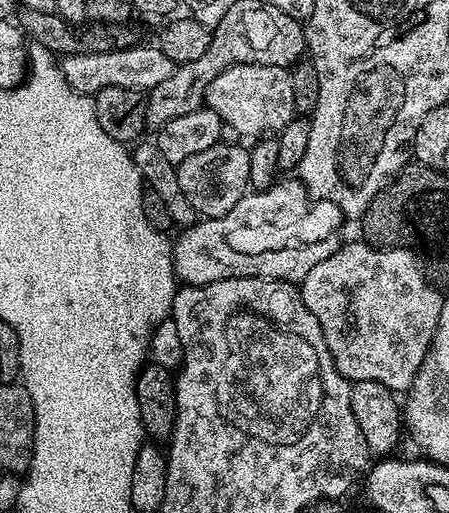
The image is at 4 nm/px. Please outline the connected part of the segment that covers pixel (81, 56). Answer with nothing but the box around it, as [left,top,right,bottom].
[59,43,177,95]

